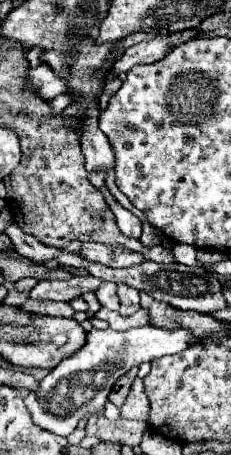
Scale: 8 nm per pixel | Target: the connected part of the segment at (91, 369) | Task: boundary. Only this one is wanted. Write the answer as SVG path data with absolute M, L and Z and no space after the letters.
M144 325L128 331L92 329L88 333L86 345L78 351L78 355L64 359L64 363L60 363L50 371L50 375L40 381L40 389L28 395L28 409L32 413L32 419L46 431L68 437L82 417L104 411L104 403L108 401L112 387L132 367L138 367L144 361L154 361L162 355L180 353L198 341L200 337L194 337L192 331L180 327L160 329Z

